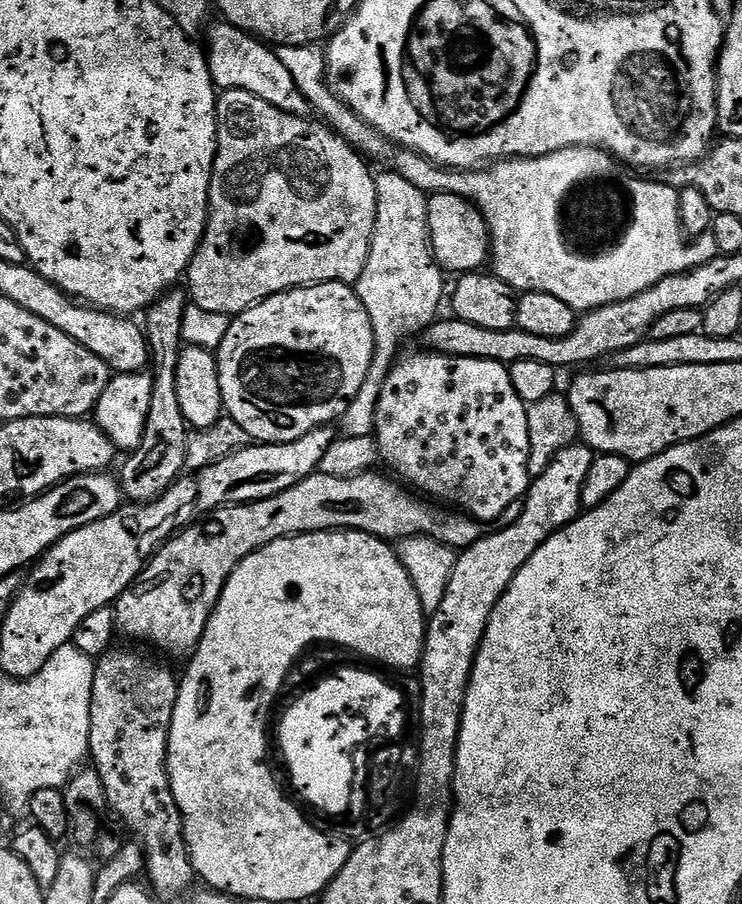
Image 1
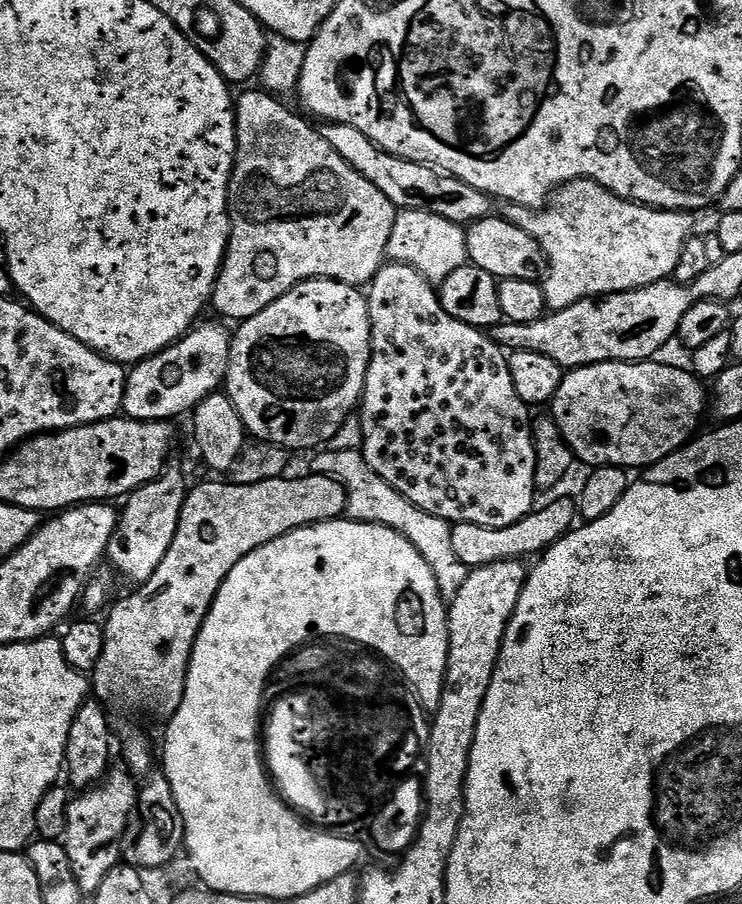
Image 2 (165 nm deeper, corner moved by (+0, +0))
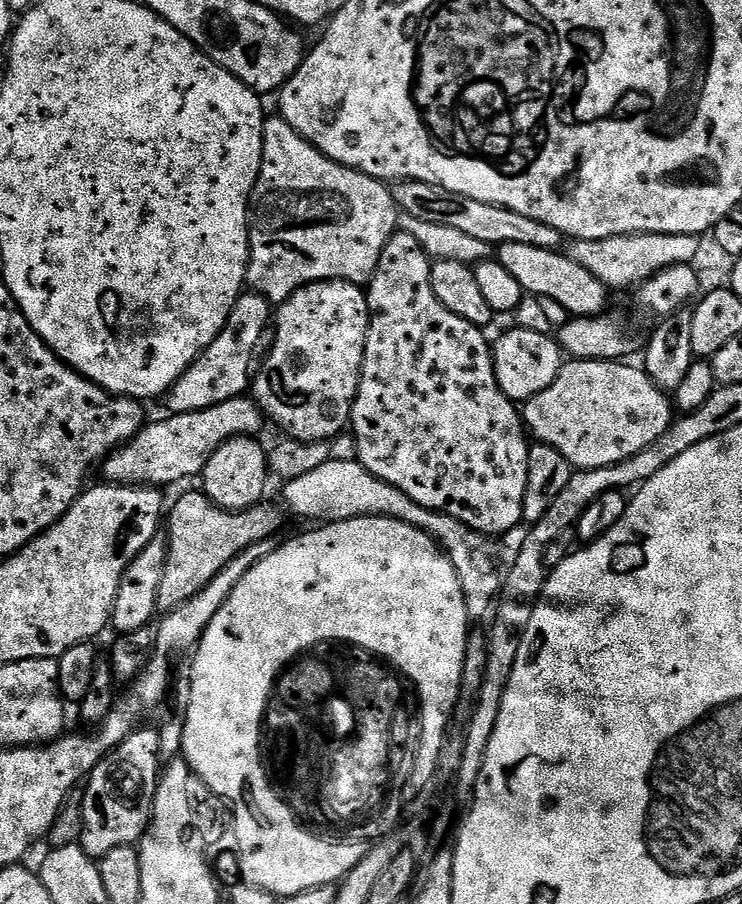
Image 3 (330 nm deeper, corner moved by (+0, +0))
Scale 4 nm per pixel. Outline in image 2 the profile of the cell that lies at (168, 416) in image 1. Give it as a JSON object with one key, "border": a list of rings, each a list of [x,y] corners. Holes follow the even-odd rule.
{"border":[[[172,468],[127,497],[126,506],[124,510],[121,509],[118,518],[118,536],[125,541],[124,548],[119,542],[113,542],[108,545],[106,556],[109,561],[112,559],[117,570],[132,585],[145,584],[161,565],[166,551],[173,545],[187,493],[185,478]]]}

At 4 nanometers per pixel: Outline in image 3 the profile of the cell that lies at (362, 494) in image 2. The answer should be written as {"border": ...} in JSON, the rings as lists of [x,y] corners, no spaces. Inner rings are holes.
{"border":[[[330,459],[318,466],[318,470],[310,470],[310,474],[302,474],[302,478],[287,481],[283,488],[283,507],[304,520],[335,522],[353,520],[359,516],[389,516],[420,528],[427,536],[431,536],[450,558],[462,586],[462,594],[466,598],[469,621],[487,621],[493,615],[494,605],[500,595],[502,572],[501,569],[496,569],[496,560],[488,553],[489,537],[475,532],[470,526],[466,526],[466,522],[458,522],[458,518],[450,518],[450,514],[427,512],[409,496],[402,494],[402,490],[370,474],[370,470],[363,468],[357,459],[350,462]]]}

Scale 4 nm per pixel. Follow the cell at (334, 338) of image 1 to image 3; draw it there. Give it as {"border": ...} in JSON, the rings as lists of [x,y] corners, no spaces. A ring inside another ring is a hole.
{"border":[[[321,280],[314,284],[306,284],[283,304],[279,305],[274,312],[274,328],[276,324],[276,337],[272,340],[272,349],[264,360],[264,365],[259,365],[254,379],[250,384],[250,392],[261,412],[269,421],[272,420],[281,428],[281,433],[287,434],[293,440],[326,440],[331,441],[332,437],[341,435],[345,431],[352,414],[352,403],[358,390],[360,371],[364,361],[364,347],[366,346],[366,334],[368,333],[368,321],[370,313],[368,310],[368,298],[365,289],[358,284],[348,284],[344,280]]]}

